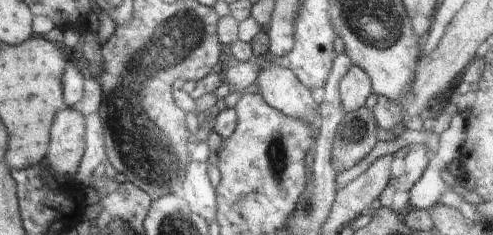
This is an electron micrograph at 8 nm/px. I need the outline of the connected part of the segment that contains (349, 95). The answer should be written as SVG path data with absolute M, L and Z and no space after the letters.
M351 66L339 84L342 110L345 114L363 108L367 97L374 92L368 74L359 66Z

